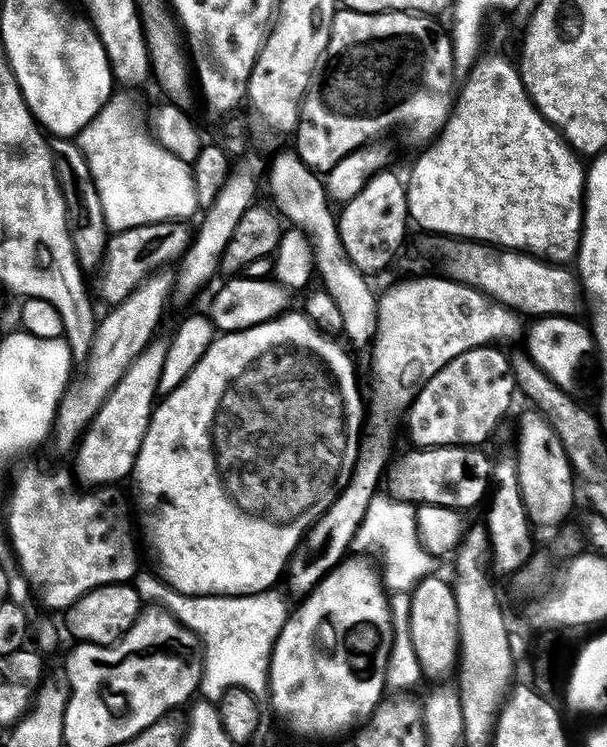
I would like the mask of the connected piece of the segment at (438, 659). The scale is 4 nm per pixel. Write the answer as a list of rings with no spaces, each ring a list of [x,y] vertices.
[[[439,575],[429,576],[423,580],[416,591],[411,593],[410,606],[410,642],[414,642],[414,654],[418,658],[421,677],[427,680],[448,680],[457,675],[460,662],[460,619],[458,618],[458,602],[456,589],[451,583],[440,580]]]

